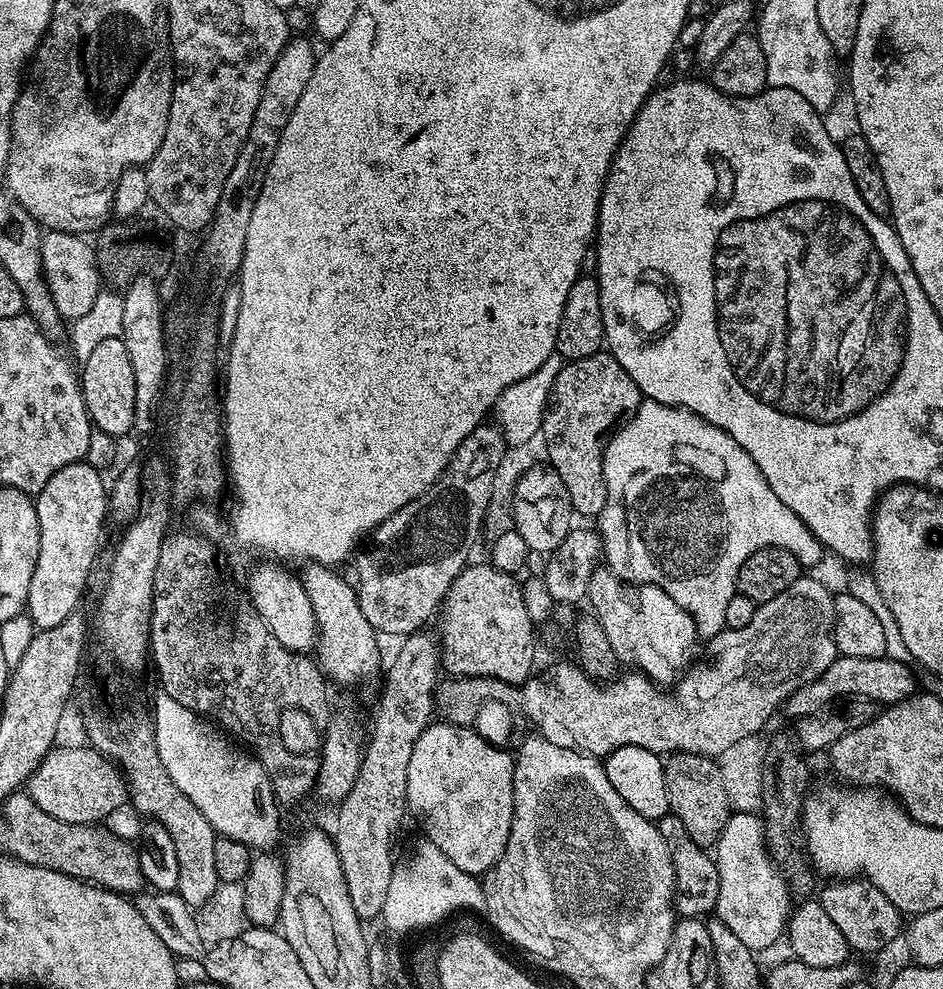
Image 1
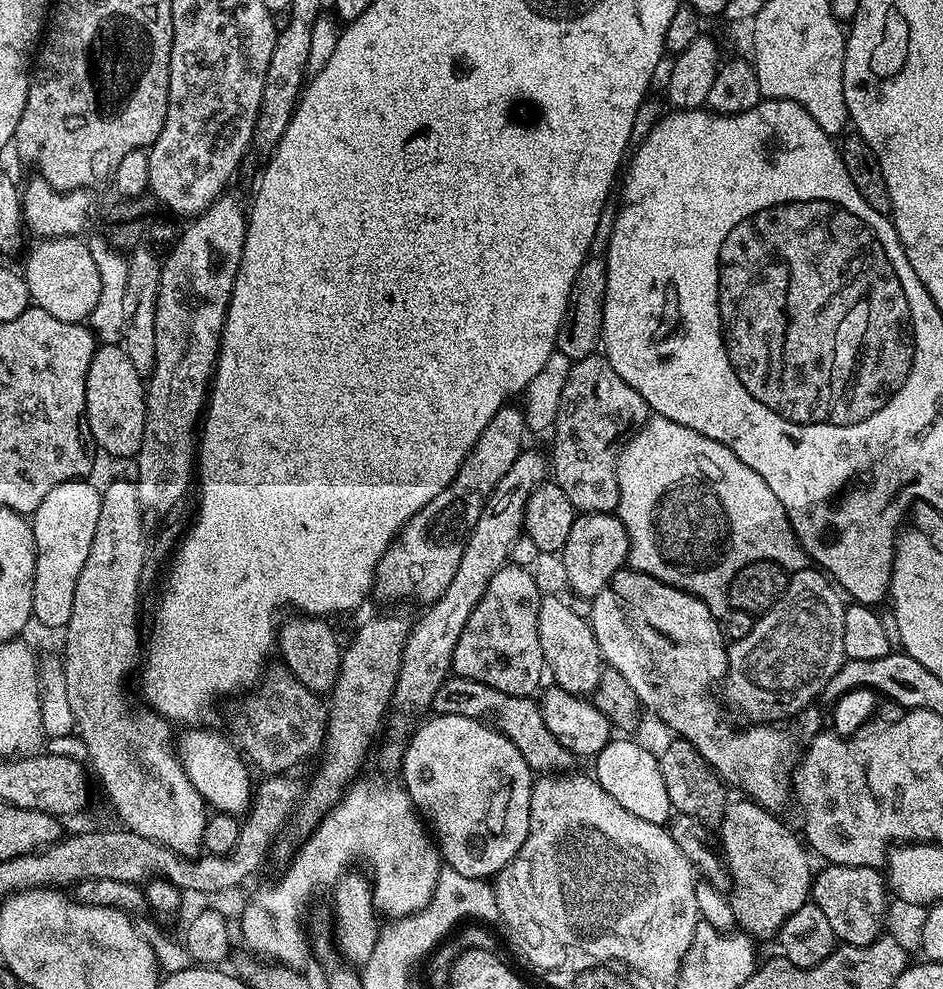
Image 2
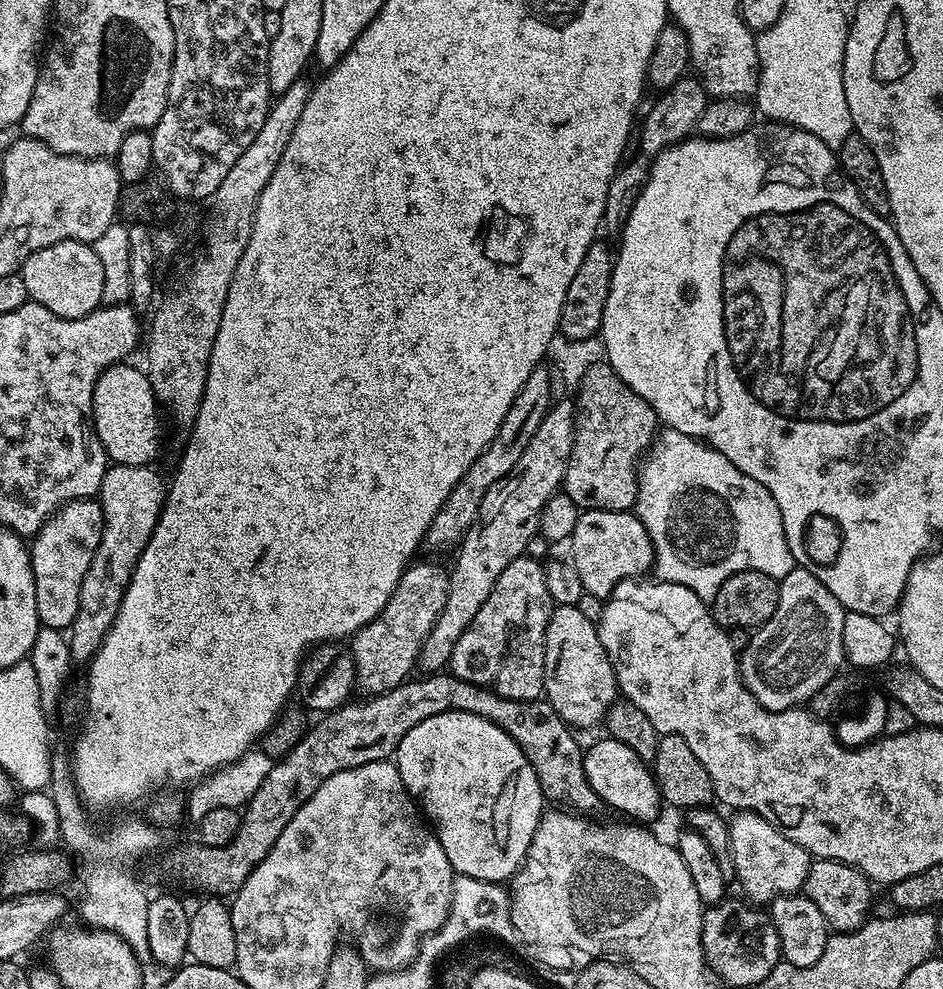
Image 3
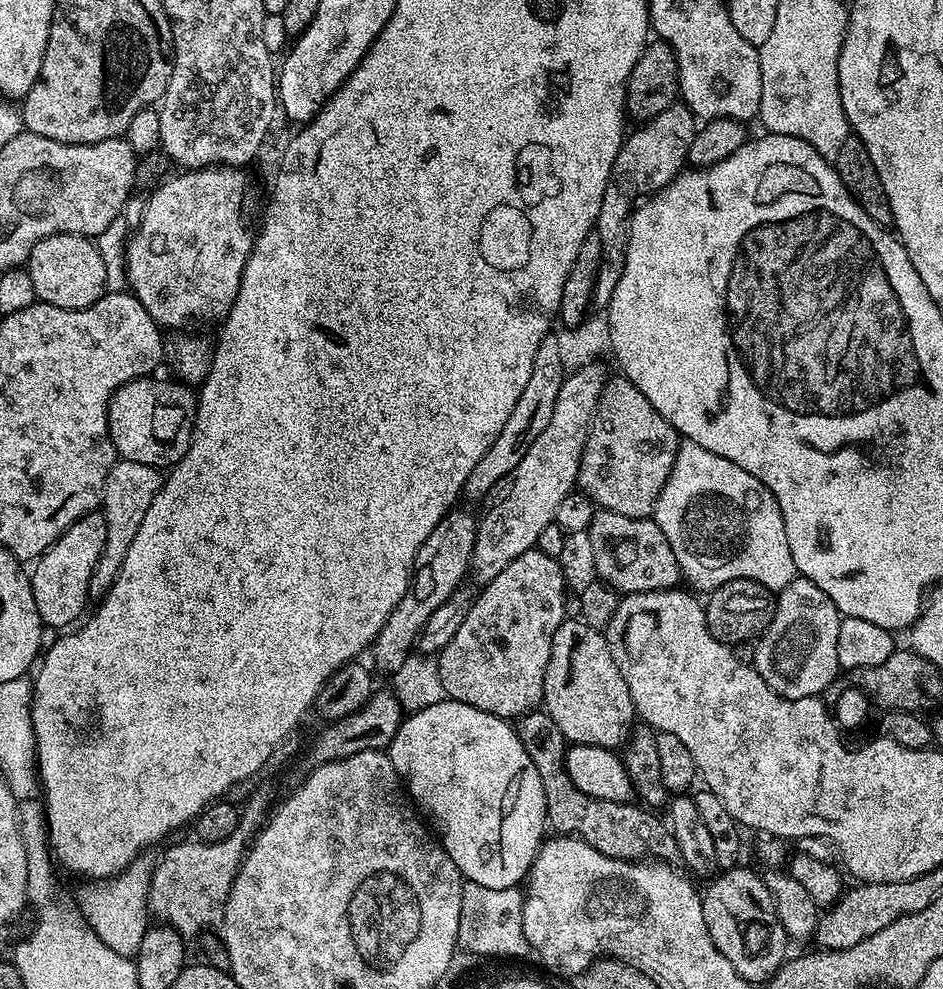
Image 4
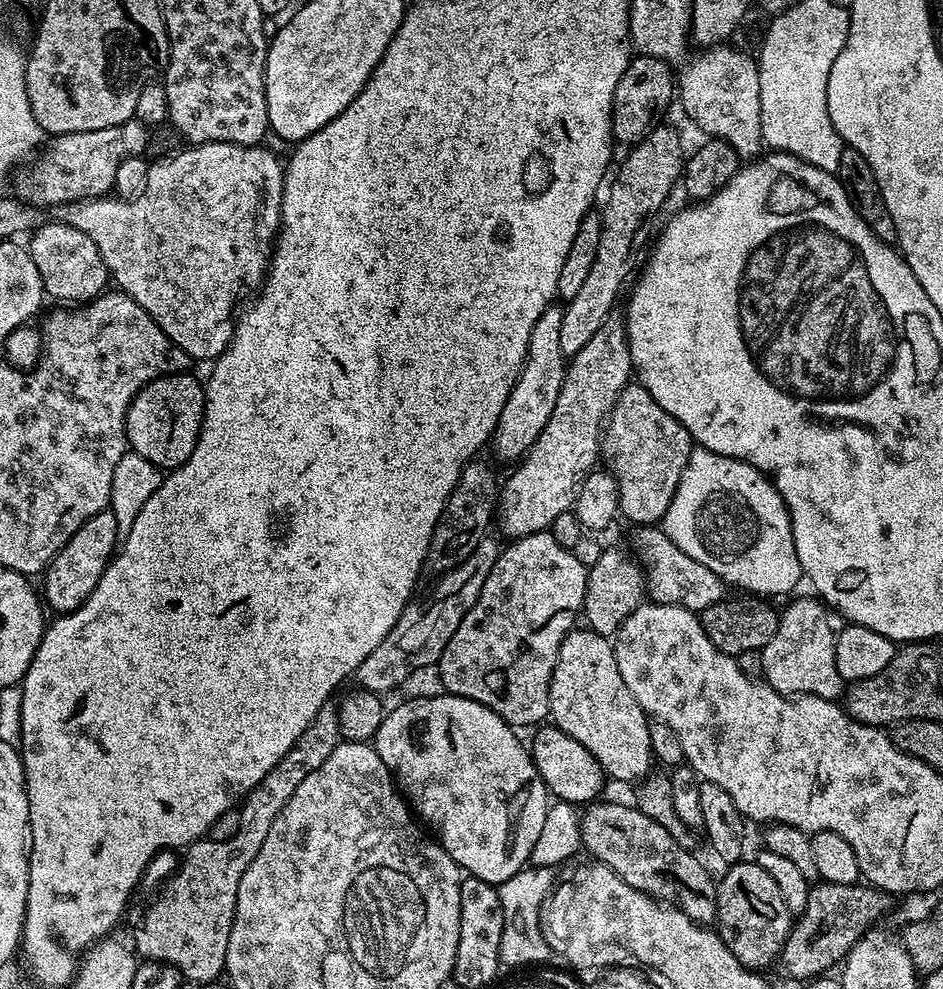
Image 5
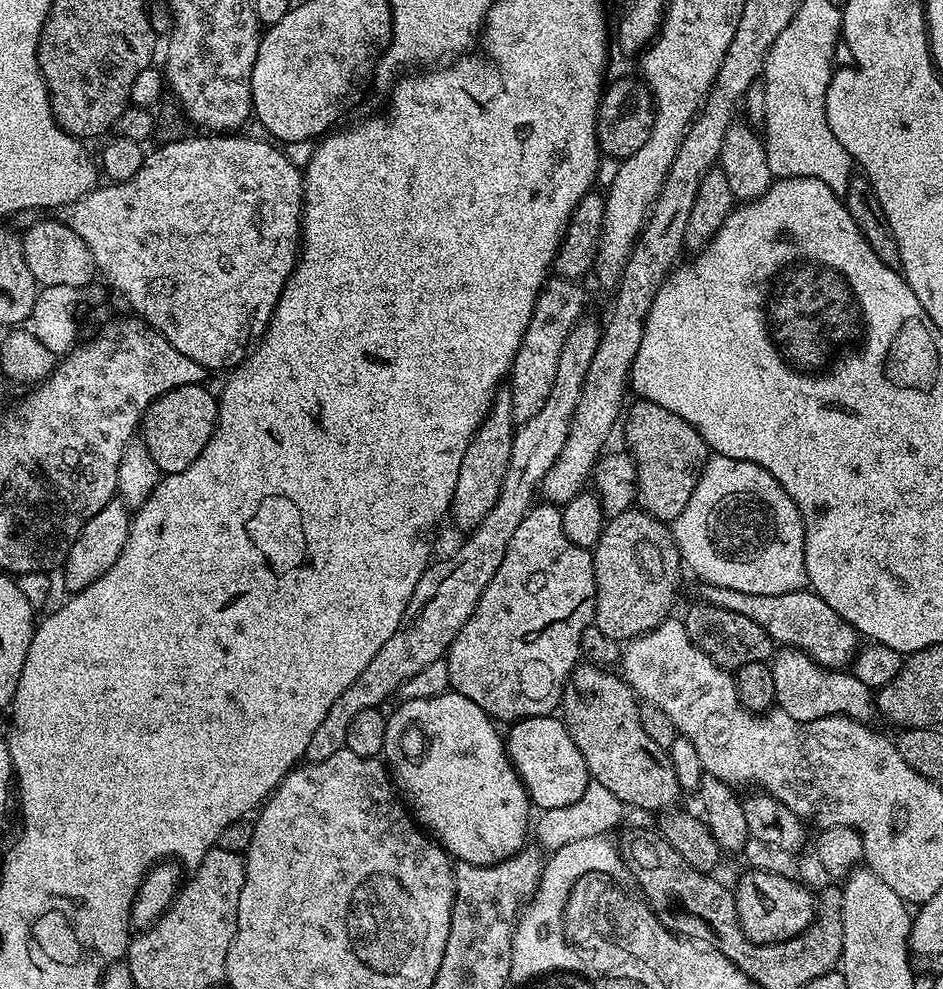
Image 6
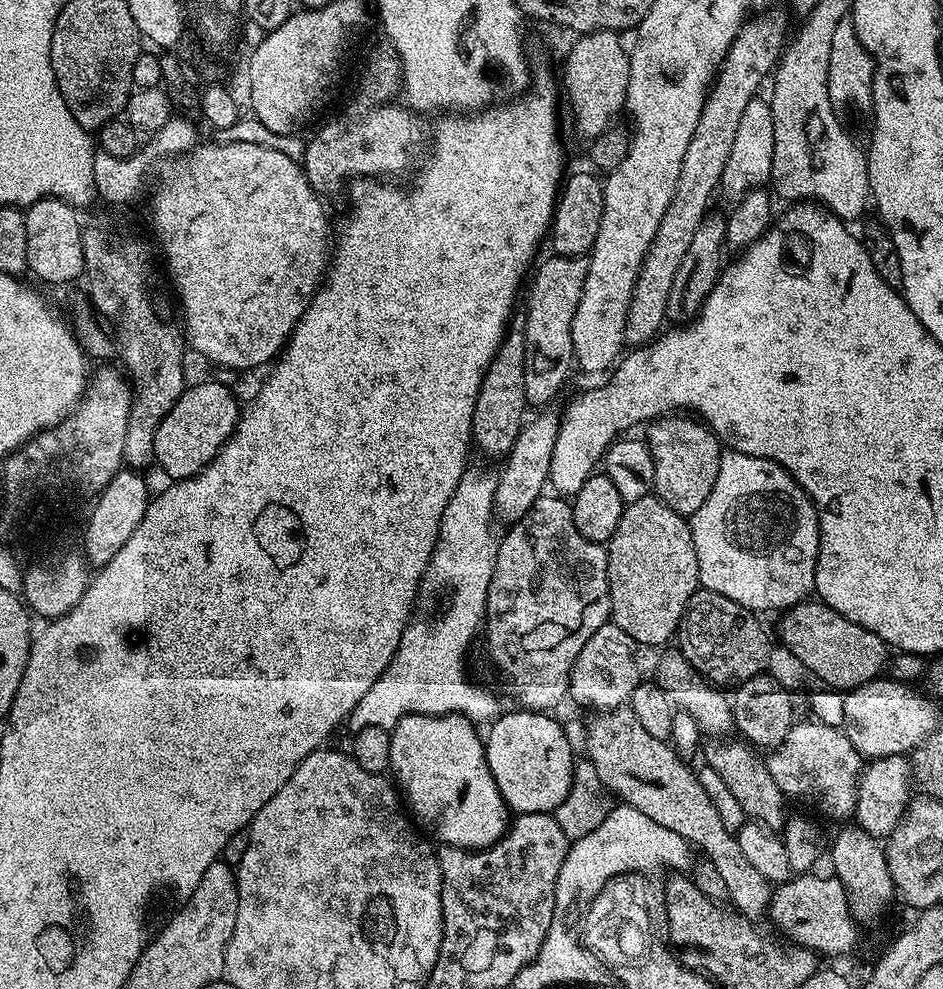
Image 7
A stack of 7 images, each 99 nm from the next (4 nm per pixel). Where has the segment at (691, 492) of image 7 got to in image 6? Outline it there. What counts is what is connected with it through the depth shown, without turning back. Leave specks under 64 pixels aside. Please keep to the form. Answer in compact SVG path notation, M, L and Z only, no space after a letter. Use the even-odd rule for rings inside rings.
M640 398L635 401L637 404L632 409L629 407L626 412L624 424L624 440L627 451L630 453L632 461L636 463L636 473L638 482L636 483L636 499L639 507L650 513L654 518L665 522L671 522L686 510L686 502L690 502L690 494L694 494L694 486L698 486L700 471L704 468L710 455L708 443L678 414L670 414L670 410L665 410L663 406L658 406L654 402Z

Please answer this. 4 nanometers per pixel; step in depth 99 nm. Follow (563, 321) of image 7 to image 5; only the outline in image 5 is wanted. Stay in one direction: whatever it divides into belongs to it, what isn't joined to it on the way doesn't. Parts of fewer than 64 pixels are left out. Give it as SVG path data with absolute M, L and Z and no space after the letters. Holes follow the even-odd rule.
M553 306L544 311L538 322L534 322L524 369L520 372L518 382L514 382L514 390L510 390L510 398L506 398L506 406L502 406L498 426L490 441L490 448L496 451L500 460L519 461L543 434L546 422L550 422L550 414L554 414L554 402L558 402L566 367L562 342L558 342L563 317L563 307Z

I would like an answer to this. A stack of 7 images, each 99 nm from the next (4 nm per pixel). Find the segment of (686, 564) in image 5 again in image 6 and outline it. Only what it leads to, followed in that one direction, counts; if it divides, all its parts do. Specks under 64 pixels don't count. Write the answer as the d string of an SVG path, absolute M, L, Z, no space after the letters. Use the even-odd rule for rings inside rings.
M701 583L699 599L706 604L746 614L750 622L758 622L762 630L777 645L804 652L823 668L844 670L851 665L857 651L858 633L814 591L801 590L790 594L742 594L740 590L726 590L726 586Z

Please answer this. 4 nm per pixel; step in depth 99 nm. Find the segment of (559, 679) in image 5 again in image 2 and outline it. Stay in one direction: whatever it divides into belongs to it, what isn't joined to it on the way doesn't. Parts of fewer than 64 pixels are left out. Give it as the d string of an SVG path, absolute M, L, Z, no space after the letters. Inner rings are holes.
M543 595L538 610L538 640L544 655L544 667L553 676L555 687L575 696L587 697L596 691L605 662L594 638L591 623L570 609L559 595Z

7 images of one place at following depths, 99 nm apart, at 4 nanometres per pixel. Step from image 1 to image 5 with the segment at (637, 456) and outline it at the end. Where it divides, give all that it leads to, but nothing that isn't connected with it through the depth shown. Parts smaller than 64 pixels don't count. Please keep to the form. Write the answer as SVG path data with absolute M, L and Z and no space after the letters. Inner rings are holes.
M693 447L686 462L686 470L682 470L678 490L674 490L670 510L666 510L664 515L662 527L678 550L690 554L694 562L702 562L702 566L714 570L714 574L718 574L733 589L745 588L748 591L745 593L772 598L768 596L784 596L794 591L796 583L802 580L792 520L788 517L784 499L763 472L741 460L714 454L714 450Z

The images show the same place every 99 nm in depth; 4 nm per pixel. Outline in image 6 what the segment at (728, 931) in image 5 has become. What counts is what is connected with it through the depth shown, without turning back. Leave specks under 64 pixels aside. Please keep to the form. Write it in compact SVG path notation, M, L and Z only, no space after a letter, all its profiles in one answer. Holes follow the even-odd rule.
M757 868L744 870L737 878L734 895L738 922L748 940L753 940L755 944L781 944L784 940L794 938L811 924L813 916L816 915L818 900L798 881L799 879L791 876L779 876Z

